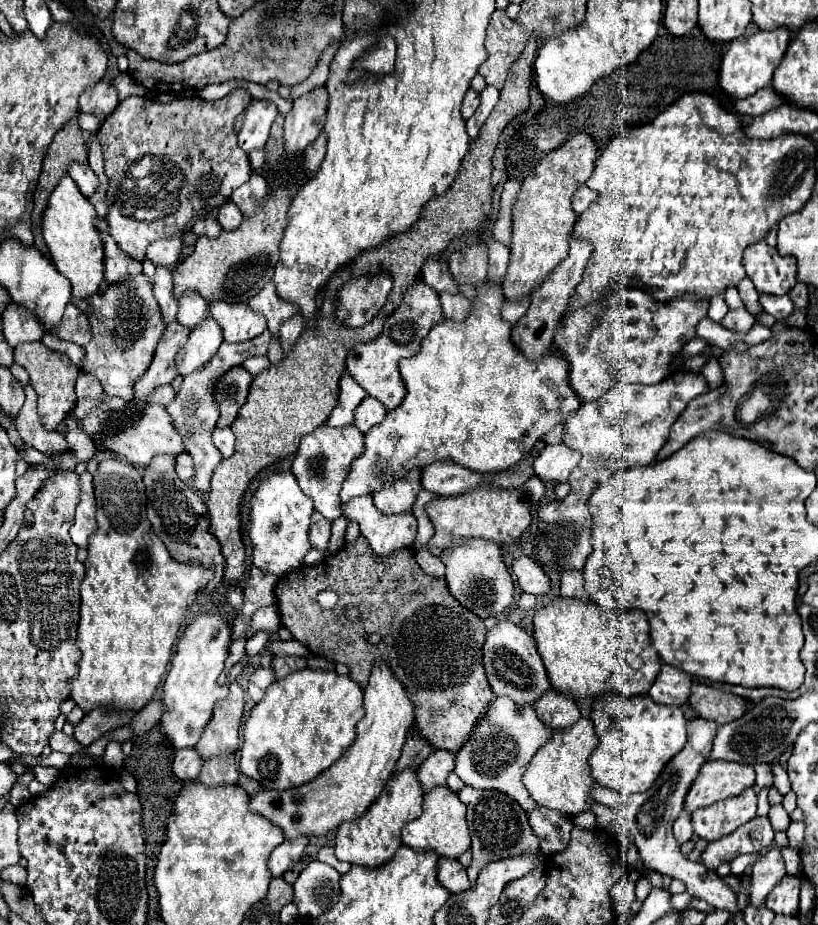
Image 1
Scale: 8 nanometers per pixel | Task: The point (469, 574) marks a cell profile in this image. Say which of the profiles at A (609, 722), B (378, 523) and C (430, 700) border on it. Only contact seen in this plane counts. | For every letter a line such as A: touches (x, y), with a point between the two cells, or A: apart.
A: apart
B: apart
C: touches (458, 601)

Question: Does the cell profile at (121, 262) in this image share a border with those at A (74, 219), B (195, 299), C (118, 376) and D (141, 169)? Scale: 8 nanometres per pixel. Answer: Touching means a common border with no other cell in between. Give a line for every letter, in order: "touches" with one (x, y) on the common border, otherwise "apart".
A: touches (103, 254)
B: apart
C: touches (126, 279)
D: touches (120, 248)

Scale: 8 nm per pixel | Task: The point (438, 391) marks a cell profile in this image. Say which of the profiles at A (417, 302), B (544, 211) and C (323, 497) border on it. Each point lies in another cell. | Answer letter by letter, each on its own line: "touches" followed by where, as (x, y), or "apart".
A: touches (410, 357)
B: touches (502, 291)
C: touches (349, 470)

